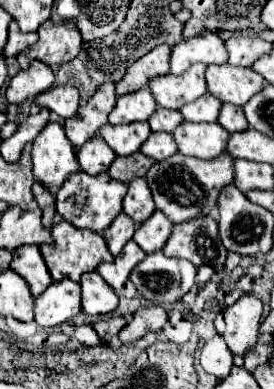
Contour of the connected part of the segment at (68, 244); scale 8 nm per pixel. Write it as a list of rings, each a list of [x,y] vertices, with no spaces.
[[[61,221],[61,223],[53,225],[51,235],[53,235],[53,243],[41,245],[39,249],[41,249],[41,255],[43,255],[45,263],[47,263],[47,269],[49,269],[51,277],[55,281],[61,281],[65,277],[73,279],[73,281],[79,281],[79,277],[83,273],[93,271],[99,263],[113,261],[113,255],[109,253],[107,243],[99,233],[93,233],[89,229],[77,229],[77,227],[69,225],[67,221]]]

